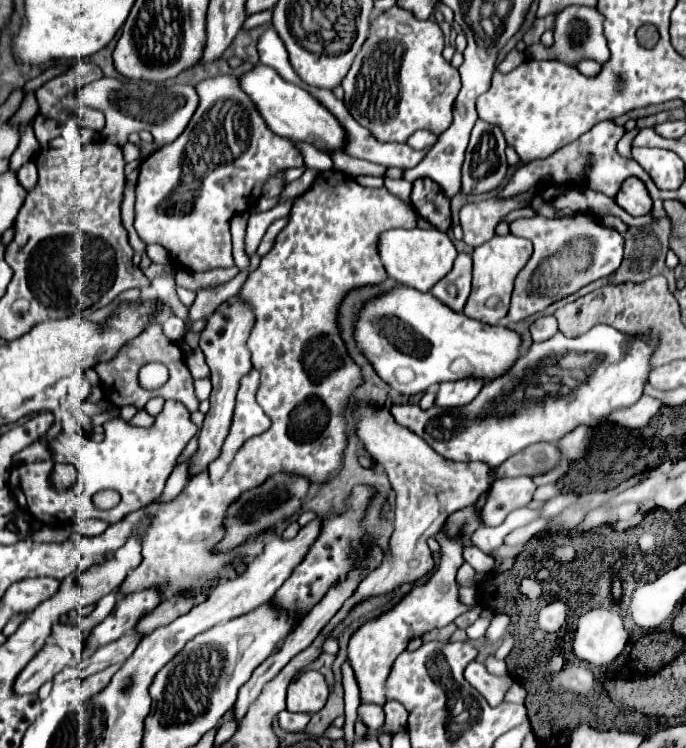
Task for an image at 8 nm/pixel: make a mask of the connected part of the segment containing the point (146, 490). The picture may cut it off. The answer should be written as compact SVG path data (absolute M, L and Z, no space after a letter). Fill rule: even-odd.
M166 400L164 410L158 414L152 428L136 428L122 418L114 418L104 424L104 430L106 434L102 442L92 442L82 434L60 434L50 442L52 460L14 466L8 478L8 490L12 490L18 508L28 510L43 525L56 524L56 520L63 525L71 525L84 518L104 518L108 522L118 522L132 510L150 504L162 494L166 478L174 470L176 458L196 436L198 426L190 422L190 412L182 402ZM54 464L74 464L80 474L78 482L72 488L56 488L50 482ZM108 488L118 490L122 500L110 510L98 510L92 502L92 496Z

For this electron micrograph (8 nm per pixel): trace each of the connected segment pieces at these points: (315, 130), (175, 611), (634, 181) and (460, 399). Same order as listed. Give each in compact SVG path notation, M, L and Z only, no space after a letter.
M256 64L248 72L240 74L238 78L242 82L240 90L244 90L248 98L252 98L252 102L256 104L256 110L260 110L260 116L264 118L266 126L274 134L290 138L294 142L308 142L324 152L344 148L346 134L344 134L344 128L338 124L338 120L306 90L302 90L296 84L286 82L274 68L266 64Z
M176 594L176 598L164 600L156 610L152 610L150 614L146 614L146 616L138 622L136 630L138 630L140 634L150 634L152 630L156 630L156 628L160 628L160 626L166 626L166 624L170 624L172 620L176 620L178 616L186 614L188 610L192 610L192 606L204 602L206 598L208 598L208 596L204 594L204 598L196 598L196 602L192 602L192 598L184 598L184 594Z
M634 176L624 180L624 184L620 186L620 192L614 196L614 200L630 216L644 216L644 214L650 214L650 210L652 210L652 198L650 198L644 182Z
M462 378L460 382L442 382L436 396L436 404L444 408L464 406L476 398L482 386L484 384L478 378Z

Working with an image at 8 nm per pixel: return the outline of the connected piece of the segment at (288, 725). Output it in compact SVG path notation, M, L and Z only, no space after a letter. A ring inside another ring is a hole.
M282 710L278 714L278 722L280 722L280 728L284 728L286 732L302 732L308 724L310 716L308 714L292 714L288 710Z

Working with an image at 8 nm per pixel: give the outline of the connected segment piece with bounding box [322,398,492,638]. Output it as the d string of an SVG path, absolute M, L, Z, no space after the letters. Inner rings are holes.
M356 400L348 404L352 408L352 418L356 416L356 434L362 440L364 448L368 454L384 466L390 484L396 492L396 504L394 504L394 532L388 542L388 550L384 552L384 562L368 574L356 594L340 608L340 612L330 620L322 636L330 636L332 626L336 626L346 612L358 604L364 598L376 596L376 594L386 594L392 592L398 584L402 582L416 582L422 580L424 576L430 574L434 568L430 548L426 544L426 538L436 534L442 524L446 522L448 514L454 514L456 510L462 510L464 506L470 506L478 500L478 496L492 486L492 480L488 476L490 466L484 462L468 462L468 464L458 464L458 462L448 462L440 454L436 454L418 434L412 430L406 430L406 426L400 426L388 408L378 406L370 400Z

